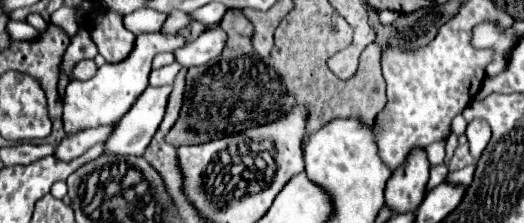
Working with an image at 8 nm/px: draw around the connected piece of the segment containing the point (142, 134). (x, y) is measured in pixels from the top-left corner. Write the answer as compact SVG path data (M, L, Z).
M172 86L146 88L136 104L114 126L112 134L104 142L102 154L112 152L120 156L142 156L158 124L162 122L170 90Z

